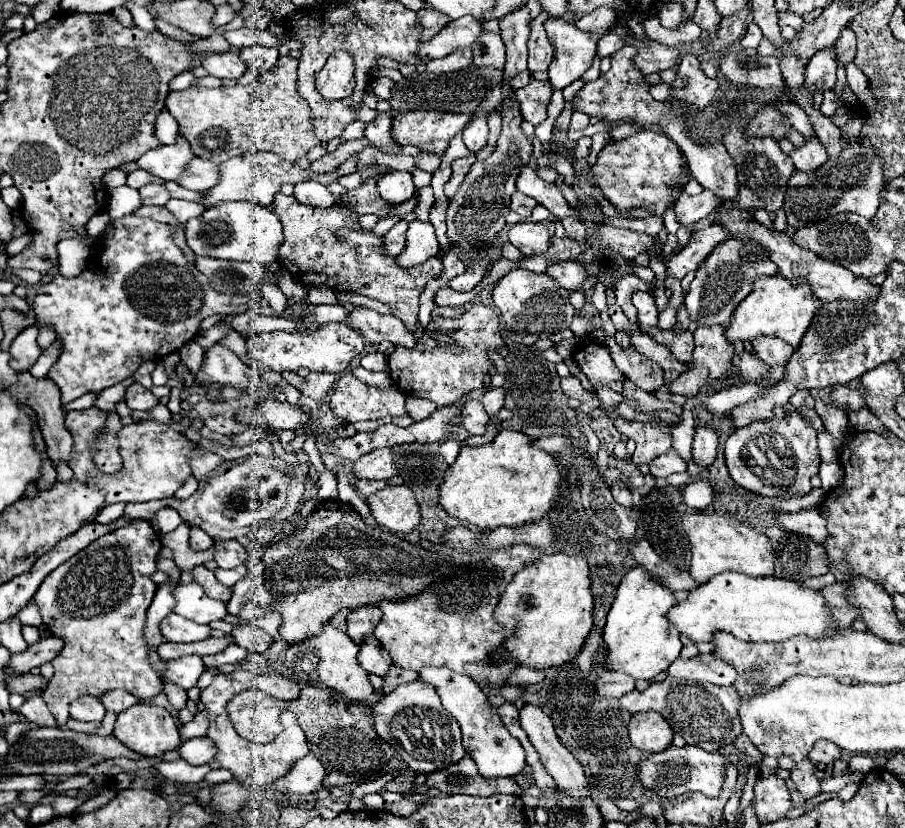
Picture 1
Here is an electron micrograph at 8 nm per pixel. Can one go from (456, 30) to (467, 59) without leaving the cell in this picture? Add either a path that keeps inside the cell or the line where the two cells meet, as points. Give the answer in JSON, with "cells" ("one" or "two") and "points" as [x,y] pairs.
{"cells":"two","points":[[424,64],[433,59],[447,57],[447,55],[459,49],[472,49]]}

